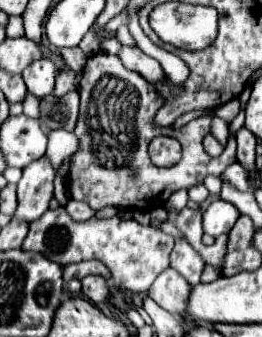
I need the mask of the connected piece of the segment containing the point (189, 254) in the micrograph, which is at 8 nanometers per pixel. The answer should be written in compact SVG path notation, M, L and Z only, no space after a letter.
M175 237L175 247L173 247L169 259L171 259L171 267L175 271L179 271L193 287L199 283L199 277L201 277L205 263L185 237Z

